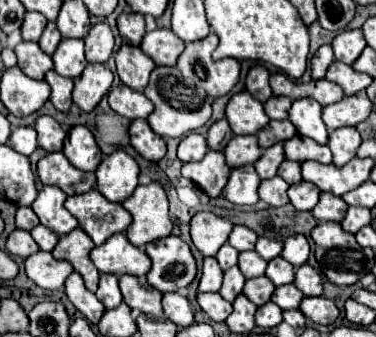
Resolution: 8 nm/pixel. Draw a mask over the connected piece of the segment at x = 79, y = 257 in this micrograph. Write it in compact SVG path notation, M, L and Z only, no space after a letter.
M73 229L73 233L67 233L59 237L59 243L51 251L55 259L65 259L73 265L73 269L83 277L85 287L89 291L95 291L99 285L99 271L89 259L89 251L93 249L91 237L83 229Z

